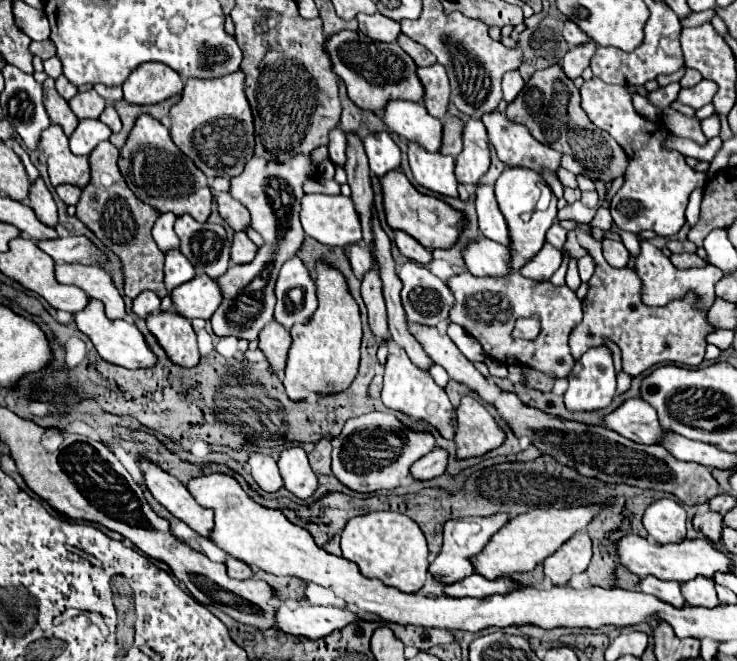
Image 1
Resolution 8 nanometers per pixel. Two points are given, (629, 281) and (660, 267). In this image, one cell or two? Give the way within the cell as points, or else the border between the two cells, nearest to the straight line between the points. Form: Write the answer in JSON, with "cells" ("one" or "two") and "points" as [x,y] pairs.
{"cells":"two","points":[[634,269],[643,281],[643,302],[649,306],[665,306],[671,300],[679,299],[686,296],[688,291],[692,291]]}

